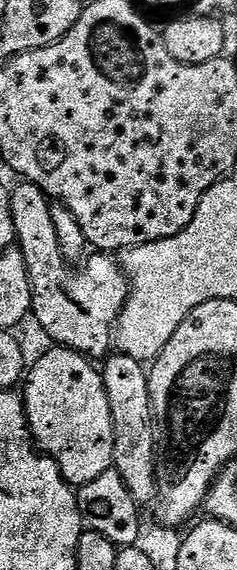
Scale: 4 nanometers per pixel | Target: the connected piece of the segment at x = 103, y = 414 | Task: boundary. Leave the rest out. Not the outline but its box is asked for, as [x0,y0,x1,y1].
[22,348,114,488]

